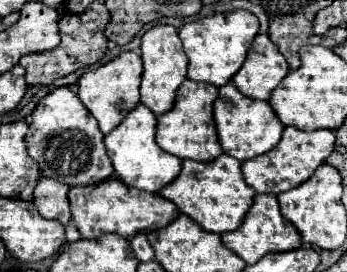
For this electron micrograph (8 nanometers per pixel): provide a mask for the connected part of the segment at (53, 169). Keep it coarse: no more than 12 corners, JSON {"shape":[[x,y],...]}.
{"shape":[[68,87],[32,113],[26,145],[70,187],[114,173],[102,131]]}

